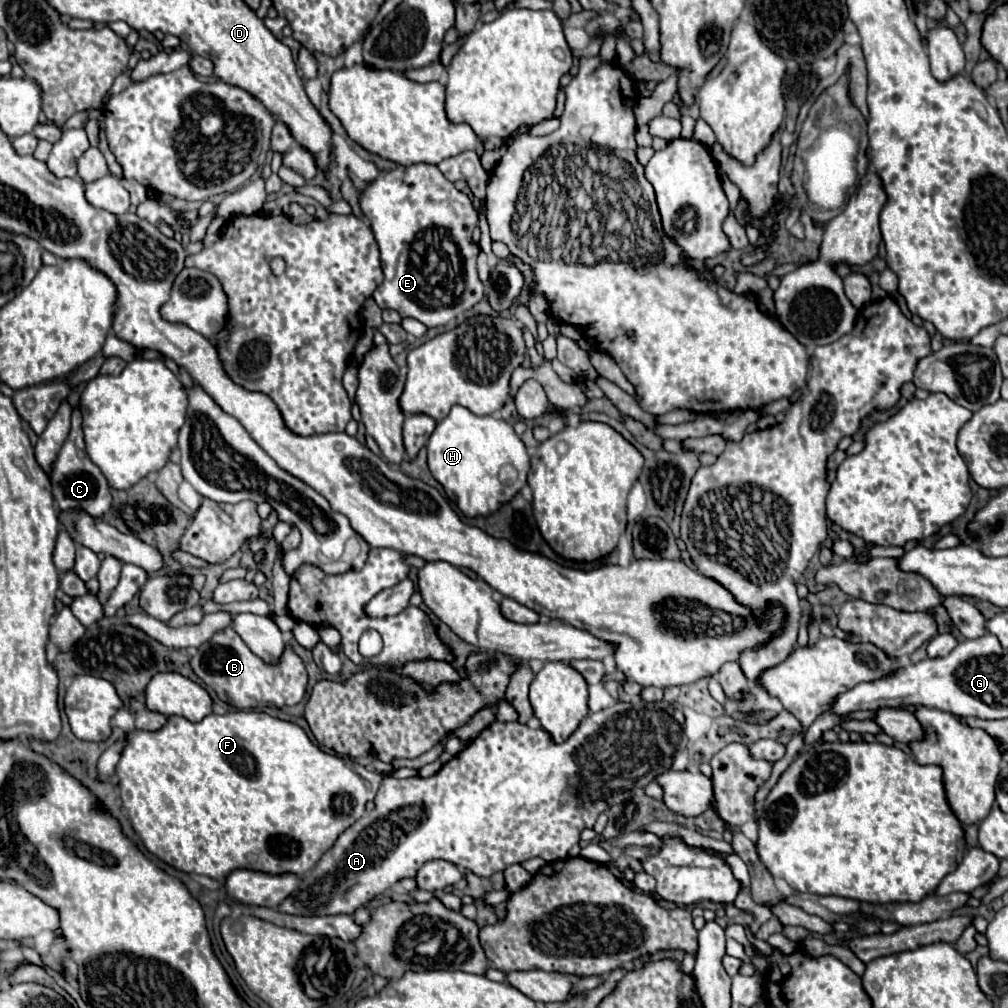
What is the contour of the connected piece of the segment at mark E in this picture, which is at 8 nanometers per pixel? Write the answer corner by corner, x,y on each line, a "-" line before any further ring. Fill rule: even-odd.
434,164
396,166
394,170
382,170
360,194
360,208
370,220
374,238
380,246
380,262
384,282
376,288
374,300
386,310
396,310
402,316
414,316
416,308
472,308
482,300
482,282
476,272
478,244
472,242
472,230
478,224
478,212
472,200
454,188
450,180
442,176

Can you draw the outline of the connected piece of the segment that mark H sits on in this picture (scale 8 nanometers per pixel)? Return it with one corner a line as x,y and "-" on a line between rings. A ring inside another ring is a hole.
454,406
450,414
436,424
426,448
432,476
444,486
448,498
452,498
466,516
496,512
520,492
530,470
526,446
508,422
496,420
494,416
476,416
464,406
-
506,468
512,468
516,474
502,480

